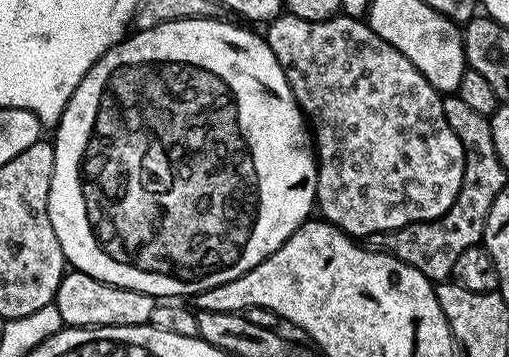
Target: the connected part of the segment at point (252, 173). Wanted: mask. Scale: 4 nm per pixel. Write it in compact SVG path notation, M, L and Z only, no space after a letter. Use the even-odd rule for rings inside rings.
M196 17L189 20L168 21L165 24L154 26L152 29L133 31L131 35L121 40L119 44L101 54L100 59L94 62L92 69L85 74L80 85L74 90L74 94L68 100L64 113L60 116L54 128L56 140L54 139L52 181L50 182L50 190L48 191L48 217L50 218L50 226L54 226L54 234L62 246L64 259L75 271L85 272L102 282L113 284L119 288L138 290L157 298L192 298L195 297L197 292L205 292L214 286L222 286L226 282L238 278L246 270L258 266L258 262L262 262L267 256L274 254L274 250L282 247L296 233L300 225L313 215L314 205L316 204L318 161L313 145L310 143L309 125L306 123L304 113L300 110L300 104L294 98L290 82L286 78L286 74L282 70L278 58L272 53L272 45L267 39L263 40L262 37L254 32L236 26L228 26L224 22L226 21L221 19Z

